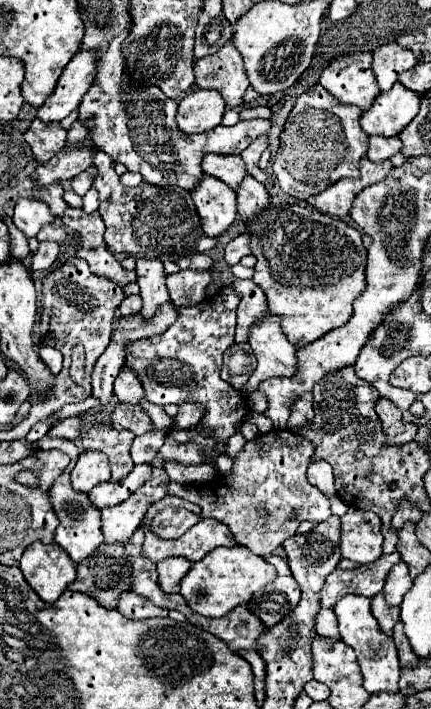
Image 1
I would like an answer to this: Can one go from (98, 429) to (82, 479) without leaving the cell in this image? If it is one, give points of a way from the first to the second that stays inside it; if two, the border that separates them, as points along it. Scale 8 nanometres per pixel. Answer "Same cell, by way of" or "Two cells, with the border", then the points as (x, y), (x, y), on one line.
Two cells, with the border (85, 451), (98, 450), (104, 452), (107, 455), (111, 469), (110, 481)

